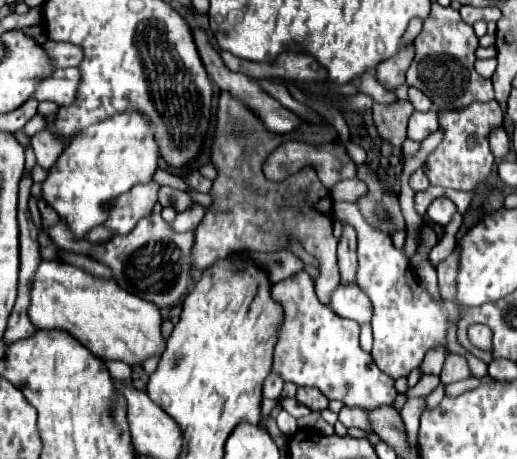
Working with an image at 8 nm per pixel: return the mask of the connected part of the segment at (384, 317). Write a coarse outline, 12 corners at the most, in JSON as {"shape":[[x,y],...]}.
{"shape":[[333,203],[357,231],[357,285],[373,303],[373,359],[393,379],[443,347],[441,299],[405,249]]}

